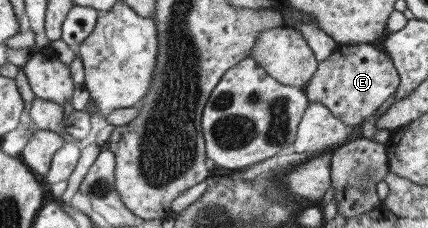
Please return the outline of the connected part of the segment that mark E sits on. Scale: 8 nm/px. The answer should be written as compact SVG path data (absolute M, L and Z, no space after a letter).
M337 44L317 69L303 92L308 102L321 102L347 125L361 125L378 106L389 103L399 86L399 74L391 58L369 44Z

